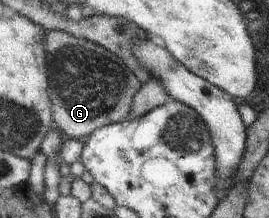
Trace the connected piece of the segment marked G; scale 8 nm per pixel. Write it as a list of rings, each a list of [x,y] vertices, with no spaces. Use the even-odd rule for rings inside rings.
[[[66,31],[46,32],[49,94],[57,128],[71,139],[85,140],[97,128],[119,123],[128,117],[133,98],[140,90],[137,76],[108,49],[75,37]],[[82,70],[90,70],[84,74]]]

